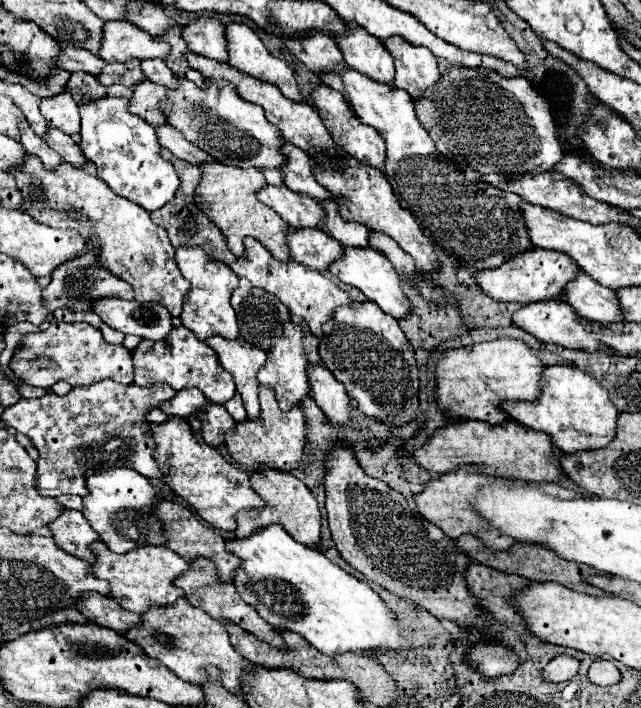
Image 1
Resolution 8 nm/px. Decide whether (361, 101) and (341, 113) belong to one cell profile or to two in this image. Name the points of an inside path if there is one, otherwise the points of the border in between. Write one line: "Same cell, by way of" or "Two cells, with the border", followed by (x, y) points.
Two cells, with the border (321, 84), (343, 92), (345, 100), (351, 105), (352, 111), (358, 116), (358, 119), (364, 125), (372, 126), (380, 133), (386, 144), (384, 172)

